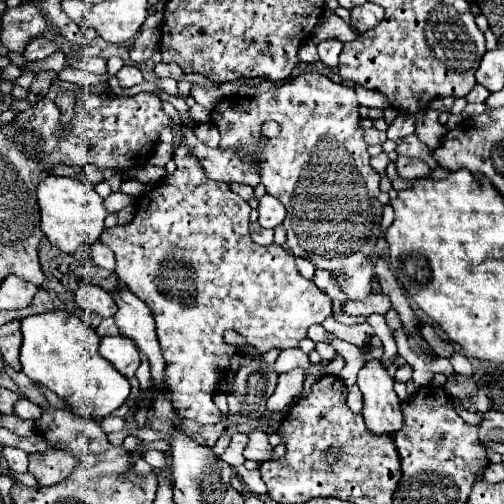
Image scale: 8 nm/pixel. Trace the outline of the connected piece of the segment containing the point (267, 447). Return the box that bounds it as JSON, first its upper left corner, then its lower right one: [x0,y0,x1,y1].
[245,429,273,463]

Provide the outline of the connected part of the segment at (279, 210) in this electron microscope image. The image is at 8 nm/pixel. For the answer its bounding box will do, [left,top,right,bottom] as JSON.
[259,195,285,229]

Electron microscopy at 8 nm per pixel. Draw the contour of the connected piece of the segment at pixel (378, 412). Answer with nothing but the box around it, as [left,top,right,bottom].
[357,359,403,433]

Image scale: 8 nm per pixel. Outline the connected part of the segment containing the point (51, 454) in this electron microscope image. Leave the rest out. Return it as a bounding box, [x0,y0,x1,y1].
[29,449,79,485]

